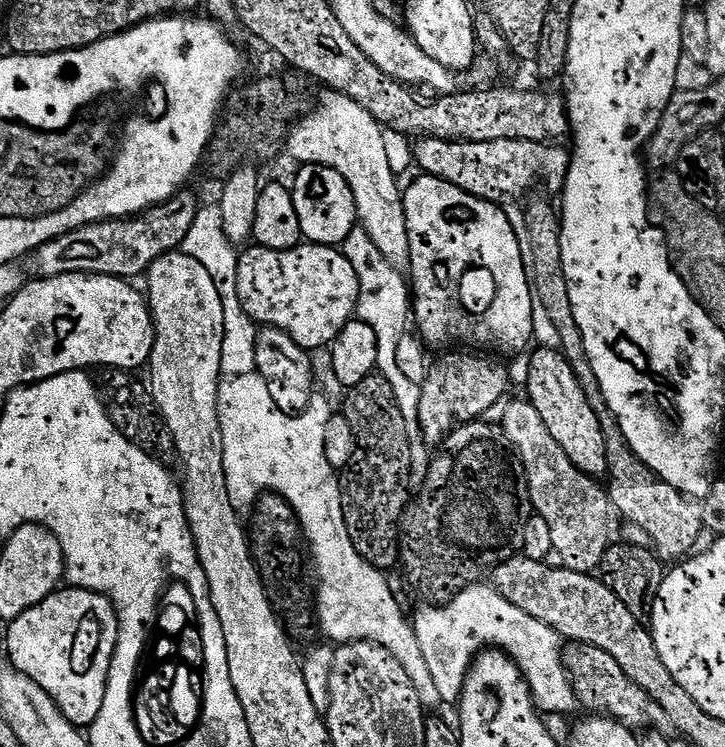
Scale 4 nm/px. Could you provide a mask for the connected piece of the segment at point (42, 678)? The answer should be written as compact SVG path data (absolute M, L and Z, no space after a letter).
M64 586L11 621L7 628L11 667L26 673L49 692L64 717L77 728L91 726L106 699L110 664L120 633L120 619L112 599L101 592Z

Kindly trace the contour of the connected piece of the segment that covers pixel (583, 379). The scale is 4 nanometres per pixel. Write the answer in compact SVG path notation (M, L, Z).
M568 292L550 294L550 311L546 313L546 319L556 327L556 336L560 339L560 344L558 343L559 351L563 352L564 357L570 362L570 366L590 402L590 406L600 416L602 434L606 438L606 450L608 451L606 491L611 507L615 511L617 509L625 521L638 524L650 534L654 551L661 561L668 564L681 561L689 555L696 538L703 535L705 529L703 503L692 497L684 496L678 490L674 490L674 486L658 479L632 453L632 448L626 442L622 430L617 426L616 419L612 416L612 411L604 401L604 395L598 386L598 378L588 361L588 355L582 342L582 334L574 322Z

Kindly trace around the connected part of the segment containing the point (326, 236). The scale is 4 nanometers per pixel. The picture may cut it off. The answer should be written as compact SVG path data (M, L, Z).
M305 164L299 171L296 181L291 181L290 187L294 208L298 210L301 237L314 244L343 245L358 224L354 194L346 178L342 178L338 170L321 164Z

